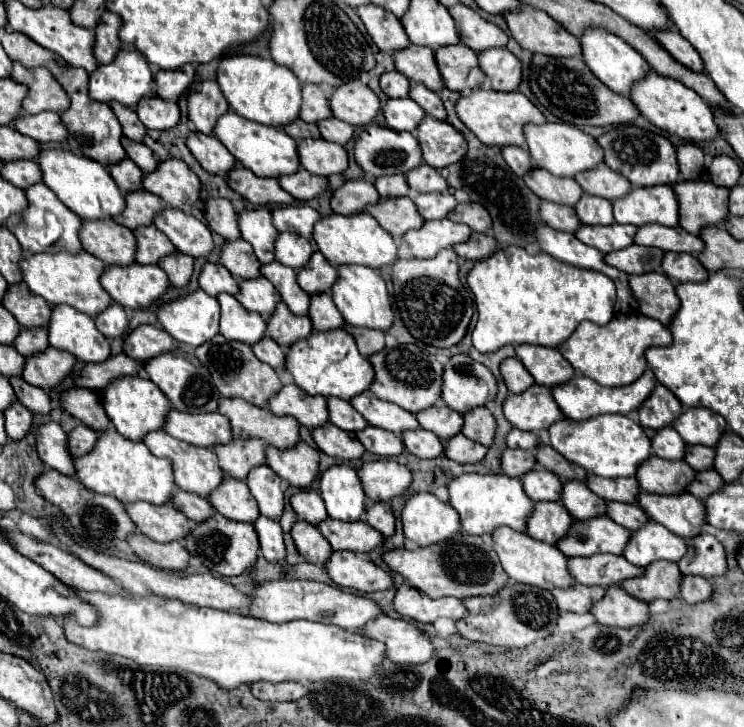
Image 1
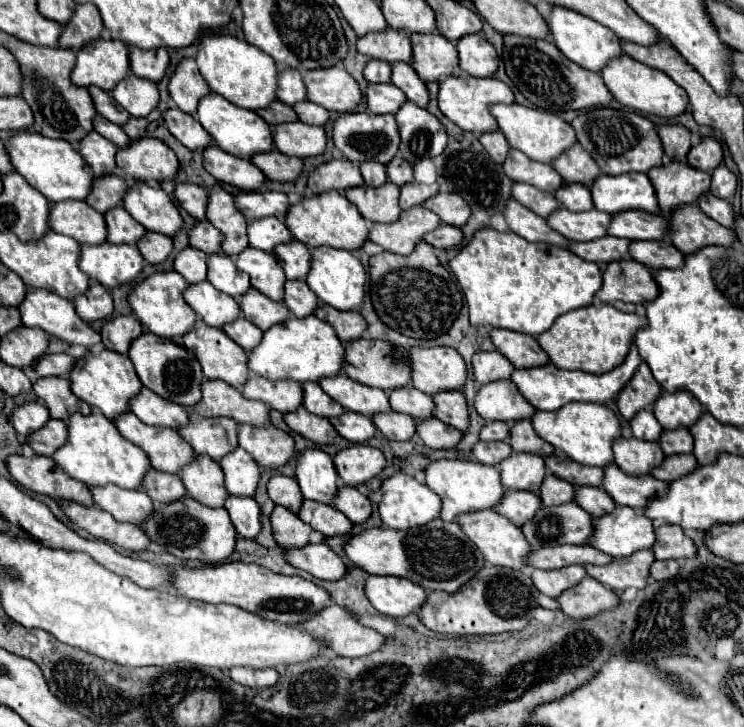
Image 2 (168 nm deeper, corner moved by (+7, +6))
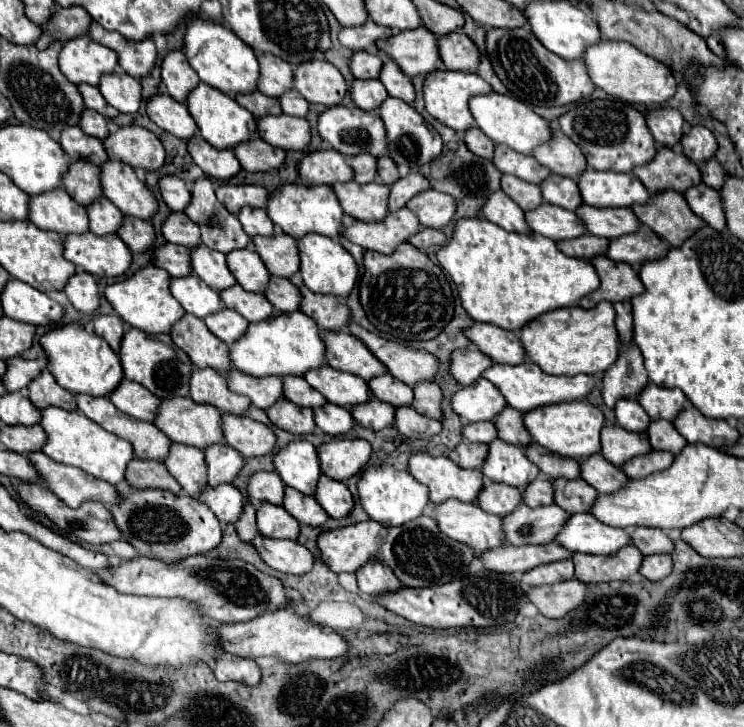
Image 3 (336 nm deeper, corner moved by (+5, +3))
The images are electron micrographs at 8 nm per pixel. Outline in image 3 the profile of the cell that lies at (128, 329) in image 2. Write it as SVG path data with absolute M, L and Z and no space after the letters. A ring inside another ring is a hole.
M95 315L93 325L95 325L95 335L103 337L109 343L109 347L117 353L123 331L125 331L123 321L117 315Z

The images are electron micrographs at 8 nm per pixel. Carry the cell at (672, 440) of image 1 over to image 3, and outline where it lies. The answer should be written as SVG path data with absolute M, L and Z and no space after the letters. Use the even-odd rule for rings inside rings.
M619 399L613 411L617 423L627 431L645 431L649 425L649 417L643 411L643 407L639 407L637 399Z

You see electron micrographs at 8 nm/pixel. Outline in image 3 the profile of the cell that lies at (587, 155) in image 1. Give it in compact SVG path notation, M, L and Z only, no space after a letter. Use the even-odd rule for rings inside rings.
M491 93L491 95L473 95L469 99L471 115L475 119L475 125L495 143L505 143L511 149L529 155L537 145L543 145L551 139L551 123L543 117L539 117L533 109L529 109L523 101L501 95L501 93Z

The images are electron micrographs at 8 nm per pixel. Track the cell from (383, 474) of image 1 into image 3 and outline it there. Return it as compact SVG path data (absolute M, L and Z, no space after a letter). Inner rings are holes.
M343 437L319 445L317 455L323 475L337 481L347 481L367 465L371 445L365 439Z

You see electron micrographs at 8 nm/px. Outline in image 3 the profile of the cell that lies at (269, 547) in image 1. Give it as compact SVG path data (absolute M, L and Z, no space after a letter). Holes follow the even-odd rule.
M221 483L219 487L207 485L197 501L207 505L215 517L225 525L225 523L235 523L241 509L243 509L243 495L239 489L235 489L231 483Z

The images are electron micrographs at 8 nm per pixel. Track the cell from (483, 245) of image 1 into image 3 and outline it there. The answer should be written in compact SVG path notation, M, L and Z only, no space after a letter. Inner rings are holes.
M421 227L413 237L407 239L407 243L415 245L417 249L425 251L429 249L431 245L433 247L441 247L445 243L445 235L439 231L439 229L427 229L427 227Z

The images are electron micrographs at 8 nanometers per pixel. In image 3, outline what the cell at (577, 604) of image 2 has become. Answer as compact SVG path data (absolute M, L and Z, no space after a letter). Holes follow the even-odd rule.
M571 579L551 587L529 587L527 599L539 609L541 615L559 619L585 601L585 591L587 587L581 581Z

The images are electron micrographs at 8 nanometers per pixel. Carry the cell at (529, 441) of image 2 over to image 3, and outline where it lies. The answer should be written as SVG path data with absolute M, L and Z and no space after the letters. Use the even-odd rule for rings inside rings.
M505 407L493 423L495 423L499 439L503 439L511 445L517 445L517 447L529 445L531 437L527 433L527 429L523 427L523 415L519 411L515 411L513 407Z

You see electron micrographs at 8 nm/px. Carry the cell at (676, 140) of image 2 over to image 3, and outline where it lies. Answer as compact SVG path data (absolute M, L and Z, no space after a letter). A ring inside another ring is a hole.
M671 107L649 109L645 113L645 119L647 119L647 127L653 133L657 145L675 147L679 143L679 139L683 137L685 121L677 109L671 109Z

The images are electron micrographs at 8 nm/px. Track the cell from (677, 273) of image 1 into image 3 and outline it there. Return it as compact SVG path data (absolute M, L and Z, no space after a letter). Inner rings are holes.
M641 225L637 233L621 235L619 239L611 239L611 247L607 247L609 259L625 261L635 269L639 267L639 263L659 259L665 253L667 253L667 243L645 225Z

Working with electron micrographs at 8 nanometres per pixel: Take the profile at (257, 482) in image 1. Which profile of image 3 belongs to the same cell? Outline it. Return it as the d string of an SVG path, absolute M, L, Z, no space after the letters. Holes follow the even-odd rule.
M213 443L203 449L207 463L207 483L231 483L243 467L243 457L227 443Z

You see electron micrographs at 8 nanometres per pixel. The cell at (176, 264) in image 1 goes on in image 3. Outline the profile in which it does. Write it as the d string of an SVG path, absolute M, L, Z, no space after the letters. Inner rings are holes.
M129 215L123 217L123 223L121 223L117 235L123 239L125 245L129 245L129 249L133 253L145 251L155 241L155 233L153 233L151 223L143 221L143 219L131 219Z

